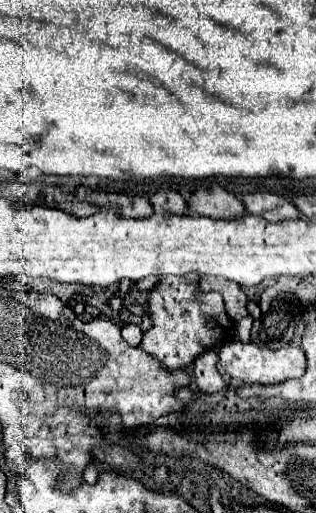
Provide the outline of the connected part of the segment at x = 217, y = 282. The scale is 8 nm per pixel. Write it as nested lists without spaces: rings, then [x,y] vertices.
[[[202,277],[200,279],[200,291],[218,291],[224,297],[224,307],[228,315],[232,315],[234,321],[242,319],[248,315],[246,311],[246,293],[240,289],[236,283],[228,283],[226,279],[212,279],[212,277]]]

